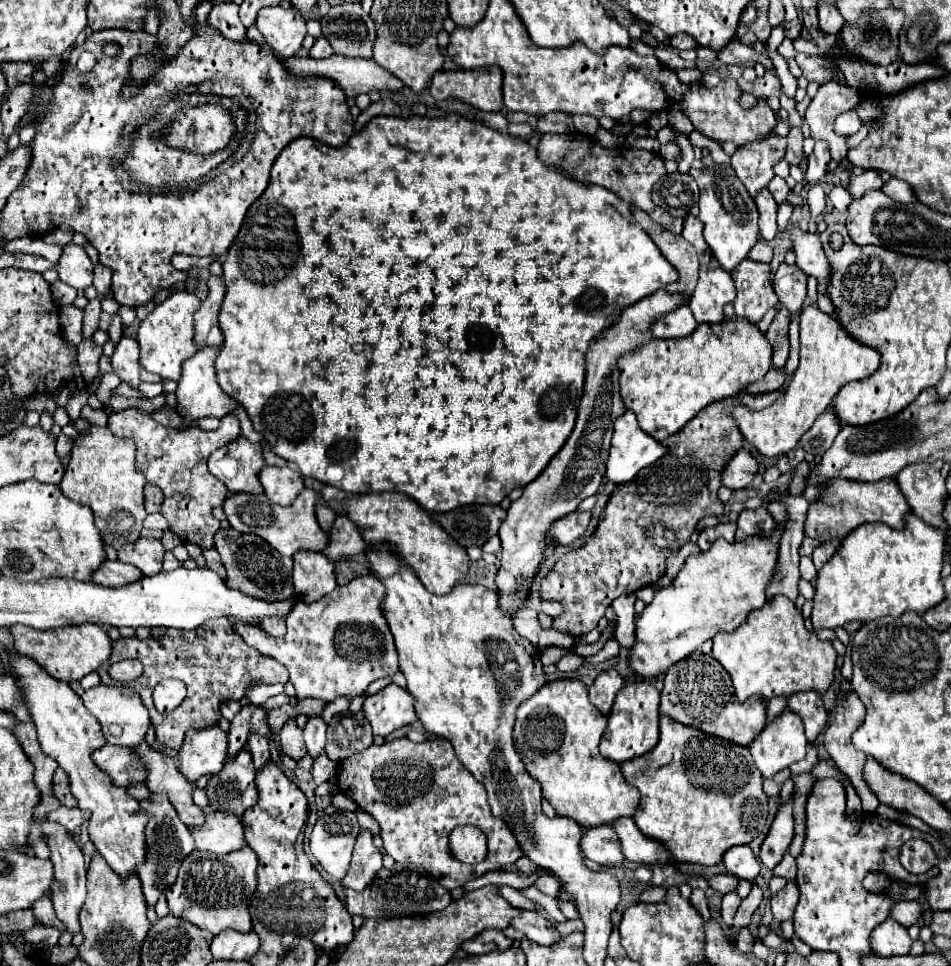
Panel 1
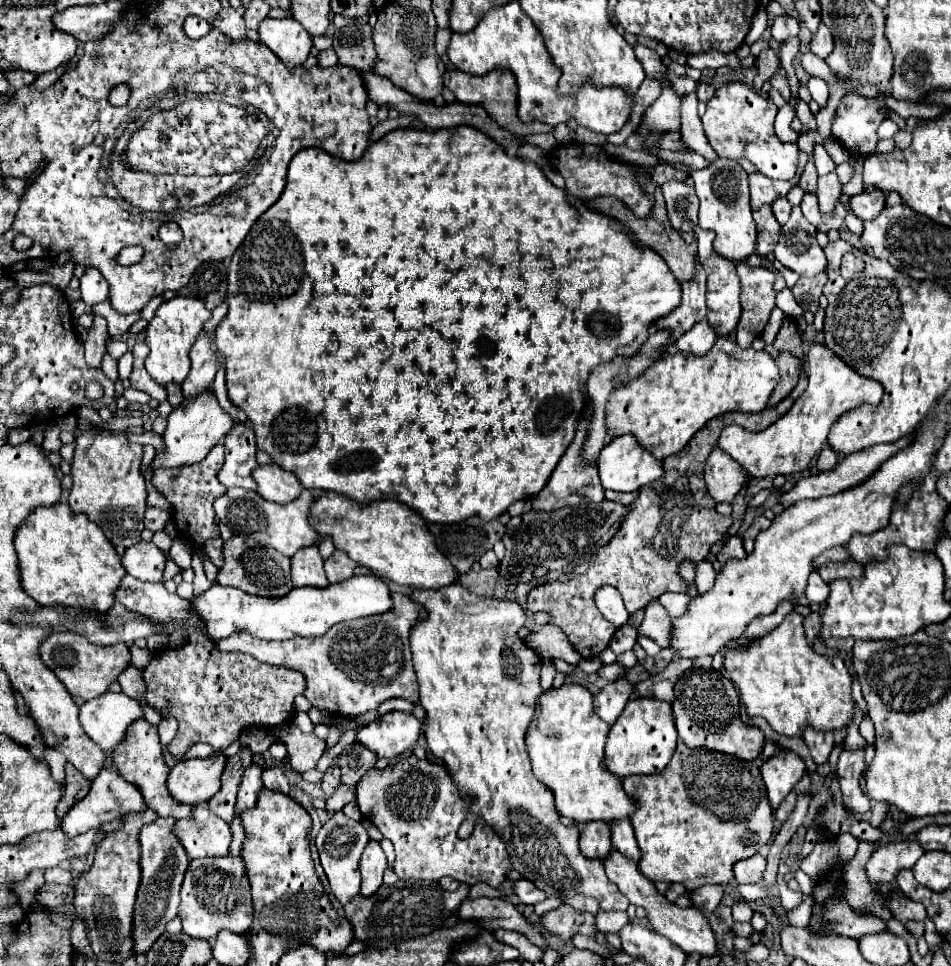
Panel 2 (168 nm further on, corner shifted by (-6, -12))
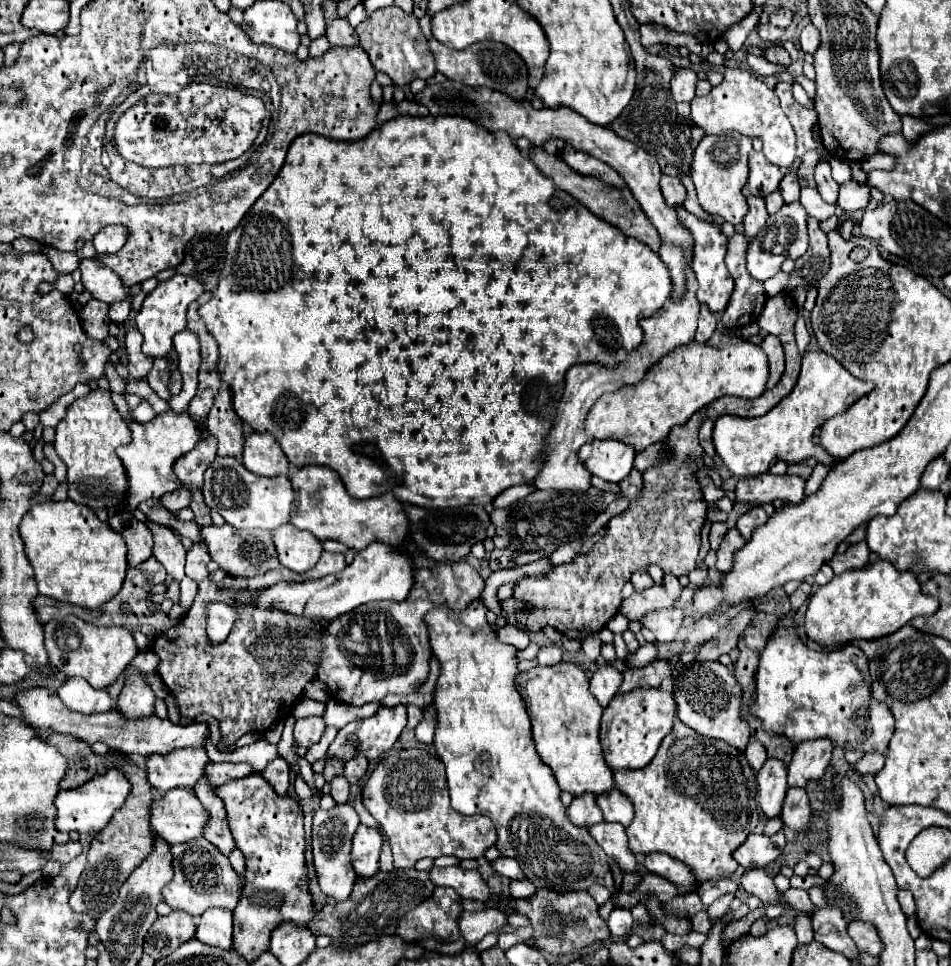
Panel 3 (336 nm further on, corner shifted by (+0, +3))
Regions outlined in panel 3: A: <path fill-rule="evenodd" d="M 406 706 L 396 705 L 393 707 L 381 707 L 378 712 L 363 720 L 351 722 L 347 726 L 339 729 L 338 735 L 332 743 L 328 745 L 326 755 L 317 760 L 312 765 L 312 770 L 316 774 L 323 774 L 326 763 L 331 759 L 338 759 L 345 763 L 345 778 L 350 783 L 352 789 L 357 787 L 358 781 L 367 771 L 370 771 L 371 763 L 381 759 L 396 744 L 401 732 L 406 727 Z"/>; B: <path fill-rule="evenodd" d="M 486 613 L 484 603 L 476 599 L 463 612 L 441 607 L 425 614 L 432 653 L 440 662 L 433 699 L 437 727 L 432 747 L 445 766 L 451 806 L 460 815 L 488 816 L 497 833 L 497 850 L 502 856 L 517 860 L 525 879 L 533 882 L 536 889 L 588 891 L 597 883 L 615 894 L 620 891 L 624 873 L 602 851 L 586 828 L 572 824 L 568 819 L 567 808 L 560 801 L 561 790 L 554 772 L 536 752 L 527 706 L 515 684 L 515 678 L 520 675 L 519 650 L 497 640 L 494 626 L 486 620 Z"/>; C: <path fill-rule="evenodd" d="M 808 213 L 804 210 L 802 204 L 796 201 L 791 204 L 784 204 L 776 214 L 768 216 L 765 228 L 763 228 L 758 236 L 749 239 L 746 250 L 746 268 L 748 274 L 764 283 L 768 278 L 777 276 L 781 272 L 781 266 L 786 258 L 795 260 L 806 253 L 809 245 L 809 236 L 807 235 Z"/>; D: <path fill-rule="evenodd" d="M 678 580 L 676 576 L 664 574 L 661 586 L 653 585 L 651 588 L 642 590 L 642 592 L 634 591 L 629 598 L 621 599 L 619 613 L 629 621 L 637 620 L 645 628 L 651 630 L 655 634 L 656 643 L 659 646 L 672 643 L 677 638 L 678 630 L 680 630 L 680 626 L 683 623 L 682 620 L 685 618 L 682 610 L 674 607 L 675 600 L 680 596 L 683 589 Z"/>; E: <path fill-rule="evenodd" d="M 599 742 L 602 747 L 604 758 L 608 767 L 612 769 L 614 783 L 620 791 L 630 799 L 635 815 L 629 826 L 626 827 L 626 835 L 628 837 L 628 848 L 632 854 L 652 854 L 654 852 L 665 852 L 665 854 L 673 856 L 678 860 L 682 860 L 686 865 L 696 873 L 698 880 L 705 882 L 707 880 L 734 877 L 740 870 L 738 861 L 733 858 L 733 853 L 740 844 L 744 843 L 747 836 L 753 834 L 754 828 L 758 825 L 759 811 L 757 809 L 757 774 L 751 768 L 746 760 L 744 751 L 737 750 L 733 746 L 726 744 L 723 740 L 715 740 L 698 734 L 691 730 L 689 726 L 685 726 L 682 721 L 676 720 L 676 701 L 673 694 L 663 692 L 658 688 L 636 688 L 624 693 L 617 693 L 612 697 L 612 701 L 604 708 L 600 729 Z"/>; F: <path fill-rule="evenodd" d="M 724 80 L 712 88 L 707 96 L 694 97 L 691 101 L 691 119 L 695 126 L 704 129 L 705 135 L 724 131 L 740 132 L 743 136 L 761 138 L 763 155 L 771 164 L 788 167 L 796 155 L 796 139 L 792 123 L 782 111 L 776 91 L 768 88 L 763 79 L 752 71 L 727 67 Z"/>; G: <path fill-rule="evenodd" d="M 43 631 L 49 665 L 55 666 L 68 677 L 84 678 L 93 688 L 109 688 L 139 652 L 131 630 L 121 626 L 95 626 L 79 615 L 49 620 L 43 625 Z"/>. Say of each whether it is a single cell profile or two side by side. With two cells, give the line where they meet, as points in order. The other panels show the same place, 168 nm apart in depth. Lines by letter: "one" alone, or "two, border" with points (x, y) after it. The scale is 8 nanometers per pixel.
A: two, border (371, 762), (358, 753), (345, 763)
B: one
C: one
D: two, border (673, 607), (669, 606), (648, 611), (639, 621)
E: two, border (676, 720), (647, 764), (636, 769), (618, 769), (614, 772)
F: one
G: one

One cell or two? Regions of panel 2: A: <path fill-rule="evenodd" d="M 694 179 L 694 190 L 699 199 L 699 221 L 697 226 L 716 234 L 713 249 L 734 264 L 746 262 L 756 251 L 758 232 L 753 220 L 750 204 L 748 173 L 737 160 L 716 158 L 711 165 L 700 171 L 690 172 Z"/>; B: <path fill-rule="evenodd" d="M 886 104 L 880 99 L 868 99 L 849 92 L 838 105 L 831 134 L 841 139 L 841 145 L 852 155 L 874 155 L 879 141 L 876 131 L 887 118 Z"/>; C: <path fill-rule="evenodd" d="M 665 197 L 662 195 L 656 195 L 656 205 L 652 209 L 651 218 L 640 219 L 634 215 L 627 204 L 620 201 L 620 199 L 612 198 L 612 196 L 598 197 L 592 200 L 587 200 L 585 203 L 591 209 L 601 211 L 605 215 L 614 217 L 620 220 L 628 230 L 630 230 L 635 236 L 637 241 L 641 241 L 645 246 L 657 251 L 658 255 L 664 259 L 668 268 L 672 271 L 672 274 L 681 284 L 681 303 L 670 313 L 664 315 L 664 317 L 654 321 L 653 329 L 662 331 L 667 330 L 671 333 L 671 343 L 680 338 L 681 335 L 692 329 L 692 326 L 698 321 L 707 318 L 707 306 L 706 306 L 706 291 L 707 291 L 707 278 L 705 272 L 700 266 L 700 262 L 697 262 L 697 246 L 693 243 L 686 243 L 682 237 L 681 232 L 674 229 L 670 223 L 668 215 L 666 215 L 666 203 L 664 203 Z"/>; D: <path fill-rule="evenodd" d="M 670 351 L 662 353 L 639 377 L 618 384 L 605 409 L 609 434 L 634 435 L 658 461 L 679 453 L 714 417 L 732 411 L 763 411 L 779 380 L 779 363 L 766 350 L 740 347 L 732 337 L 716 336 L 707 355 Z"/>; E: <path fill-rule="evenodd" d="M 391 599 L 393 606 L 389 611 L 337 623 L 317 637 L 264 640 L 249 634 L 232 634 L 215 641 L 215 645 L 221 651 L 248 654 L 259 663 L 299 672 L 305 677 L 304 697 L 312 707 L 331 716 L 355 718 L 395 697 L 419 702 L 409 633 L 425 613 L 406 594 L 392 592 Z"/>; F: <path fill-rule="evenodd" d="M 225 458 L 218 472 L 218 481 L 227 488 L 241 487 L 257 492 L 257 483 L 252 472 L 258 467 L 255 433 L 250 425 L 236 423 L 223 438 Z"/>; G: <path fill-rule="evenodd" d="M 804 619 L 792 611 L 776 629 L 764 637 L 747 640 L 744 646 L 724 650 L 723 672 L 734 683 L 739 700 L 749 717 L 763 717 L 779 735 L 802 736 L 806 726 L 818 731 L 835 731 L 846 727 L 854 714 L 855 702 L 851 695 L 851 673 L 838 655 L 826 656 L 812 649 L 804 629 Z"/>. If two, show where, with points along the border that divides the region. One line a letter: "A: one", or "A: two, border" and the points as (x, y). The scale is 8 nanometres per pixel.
A: one
B: one
C: two, border (696, 261), (694, 265), (696, 269), (695, 277), (681, 284)
D: one
E: one
F: one
G: one

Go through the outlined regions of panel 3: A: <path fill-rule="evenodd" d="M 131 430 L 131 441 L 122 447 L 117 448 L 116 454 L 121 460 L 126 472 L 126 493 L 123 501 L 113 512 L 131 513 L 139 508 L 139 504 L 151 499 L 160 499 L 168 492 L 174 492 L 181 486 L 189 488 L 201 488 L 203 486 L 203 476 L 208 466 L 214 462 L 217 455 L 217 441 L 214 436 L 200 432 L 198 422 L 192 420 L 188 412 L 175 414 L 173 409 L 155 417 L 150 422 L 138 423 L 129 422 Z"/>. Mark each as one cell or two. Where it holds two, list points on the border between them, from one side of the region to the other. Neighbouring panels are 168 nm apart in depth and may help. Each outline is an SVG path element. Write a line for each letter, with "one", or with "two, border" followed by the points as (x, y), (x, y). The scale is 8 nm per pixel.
A: two, border (204, 434), (199, 442), (182, 455), (172, 466), (173, 472), (183, 485)

